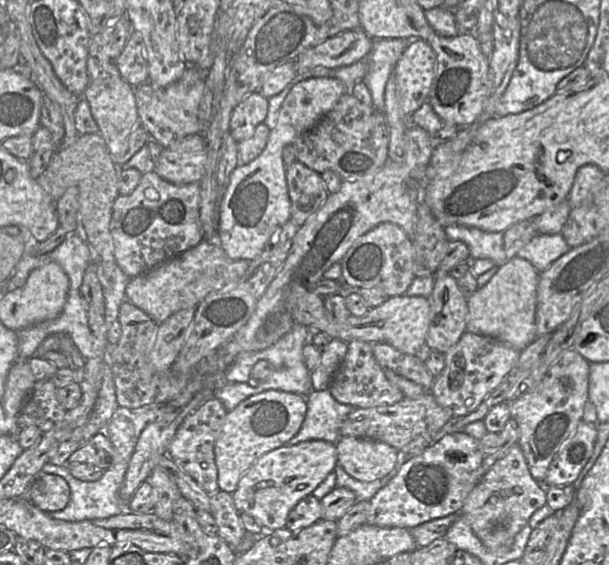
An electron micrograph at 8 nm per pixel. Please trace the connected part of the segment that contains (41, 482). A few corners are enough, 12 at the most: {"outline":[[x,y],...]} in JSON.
{"outline":[[41,472],[28,499],[44,512],[70,500],[62,477]]}

